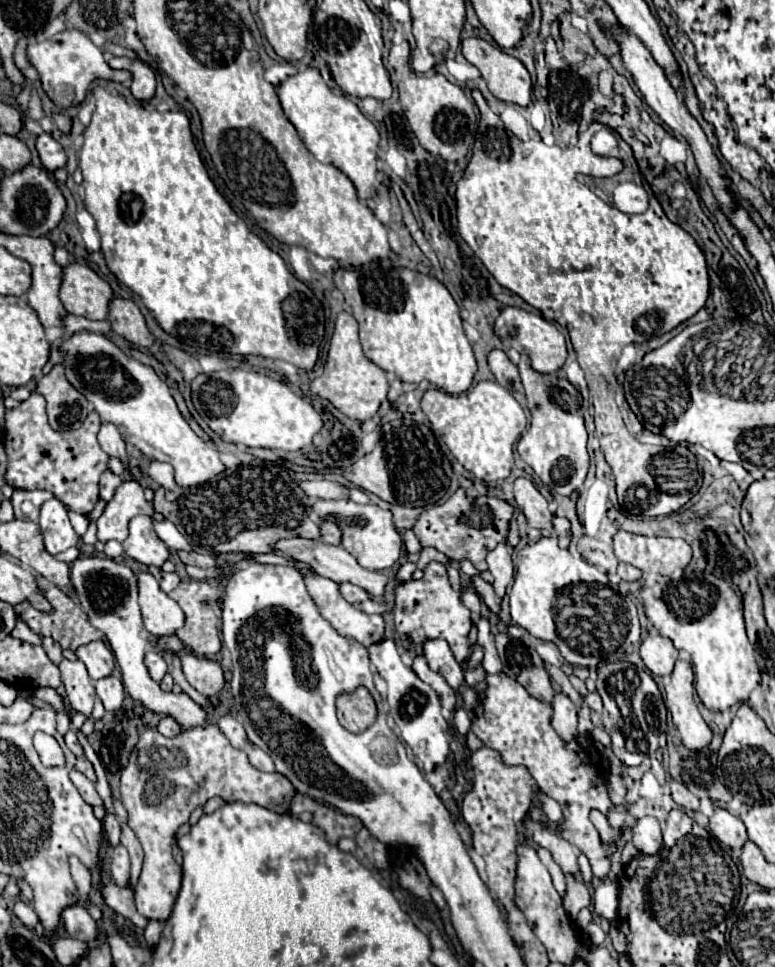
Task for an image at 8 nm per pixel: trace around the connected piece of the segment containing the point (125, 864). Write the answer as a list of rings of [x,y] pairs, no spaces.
[[[118,844],[112,854],[112,882],[120,888],[126,888],[130,884],[130,858],[128,850]]]

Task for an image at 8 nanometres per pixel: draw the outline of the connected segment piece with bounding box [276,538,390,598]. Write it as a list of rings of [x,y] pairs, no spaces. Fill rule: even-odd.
[[[290,538],[290,540],[280,540],[276,542],[276,550],[284,552],[286,556],[298,560],[298,562],[306,562],[308,566],[314,568],[316,574],[324,576],[324,578],[330,578],[334,580],[336,584],[342,584],[342,582],[350,582],[350,584],[356,584],[360,588],[364,588],[368,594],[372,594],[374,598],[382,598],[384,592],[386,592],[386,586],[390,582],[390,578],[384,574],[384,572],[374,572],[374,570],[366,570],[362,568],[356,558],[346,552],[342,546],[330,546],[330,544],[324,544],[324,542],[314,542],[314,540],[306,540],[306,538]]]

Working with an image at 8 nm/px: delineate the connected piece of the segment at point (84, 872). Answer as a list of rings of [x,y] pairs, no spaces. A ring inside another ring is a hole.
[[[71,856],[69,862],[72,878],[80,894],[80,900],[89,902],[89,892],[92,888],[91,874],[75,856]]]

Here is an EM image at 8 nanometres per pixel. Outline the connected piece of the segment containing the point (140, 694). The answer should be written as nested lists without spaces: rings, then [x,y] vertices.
[[[88,556],[78,558],[72,562],[70,570],[72,584],[78,594],[78,604],[84,608],[84,612],[90,618],[90,624],[104,632],[116,662],[122,670],[122,682],[130,696],[138,702],[142,702],[148,710],[156,714],[168,714],[172,716],[184,730],[192,726],[206,726],[206,710],[196,704],[186,692],[180,692],[178,696],[174,692],[164,692],[150,676],[144,666],[144,652],[148,648],[148,634],[142,626],[140,608],[138,608],[138,590],[136,590],[136,574],[126,568],[124,564],[114,562],[112,558],[100,558],[100,556]]]

